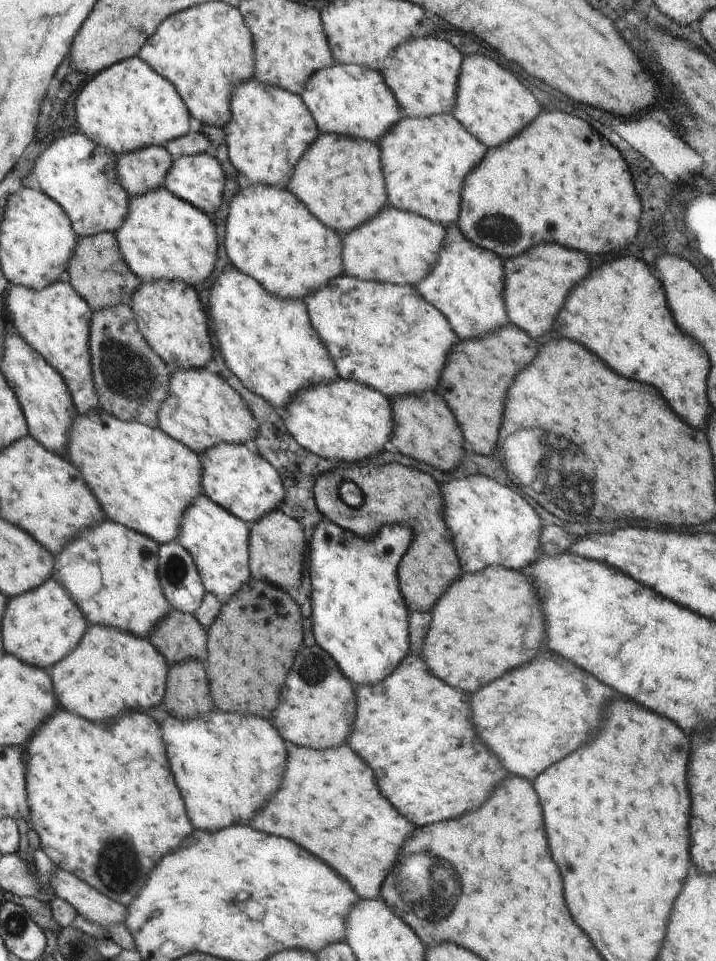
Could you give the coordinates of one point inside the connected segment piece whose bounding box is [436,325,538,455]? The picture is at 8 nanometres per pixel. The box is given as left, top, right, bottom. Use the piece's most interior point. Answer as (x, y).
(494, 360)

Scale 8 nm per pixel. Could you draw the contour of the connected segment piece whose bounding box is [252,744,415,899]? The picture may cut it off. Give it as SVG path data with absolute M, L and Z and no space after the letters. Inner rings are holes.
M286 745L288 764L282 788L253 819L252 828L294 840L346 878L361 899L380 899L381 886L400 848L412 838L414 824L388 804L376 788L372 768L348 746L308 750ZM310 788L314 798L310 798Z

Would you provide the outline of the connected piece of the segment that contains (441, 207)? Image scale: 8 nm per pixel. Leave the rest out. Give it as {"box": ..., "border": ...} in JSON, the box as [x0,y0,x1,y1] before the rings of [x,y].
{"box":[378,113,488,228],"border":[[[450,113],[429,117],[403,115],[385,135],[382,135],[378,145],[381,150],[381,169],[388,188],[386,192],[389,205],[431,220],[433,223],[440,223],[447,228],[456,225],[461,209],[461,190],[465,178],[482,162],[488,148],[472,136]]]}

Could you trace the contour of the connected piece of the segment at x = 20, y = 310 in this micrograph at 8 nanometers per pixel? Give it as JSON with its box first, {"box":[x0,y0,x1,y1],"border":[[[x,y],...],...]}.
{"box":[4,280,100,415],"border":[[[59,280],[39,291],[11,284],[4,311],[14,330],[63,375],[78,414],[87,415],[90,411],[100,410],[90,370],[89,336],[94,310],[82,300],[75,288]]]}

